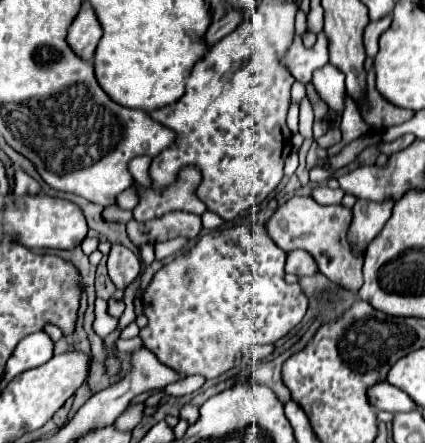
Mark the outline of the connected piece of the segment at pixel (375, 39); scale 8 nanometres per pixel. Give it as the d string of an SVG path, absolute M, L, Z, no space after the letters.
M385 16L381 20L375 20L371 22L367 28L365 28L365 34L363 34L363 42L365 42L365 50L367 50L367 56L373 58L377 54L377 48L379 48L379 36L389 28L391 24L391 16Z

